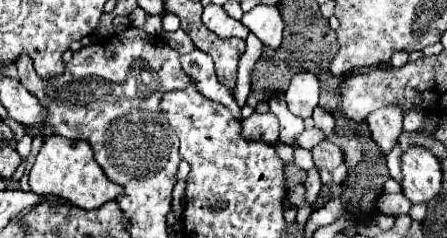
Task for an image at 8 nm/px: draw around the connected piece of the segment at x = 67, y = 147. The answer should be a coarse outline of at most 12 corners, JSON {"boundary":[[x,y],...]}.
{"boundary":[[48,136],[30,190],[84,210],[116,200],[88,142]]}

